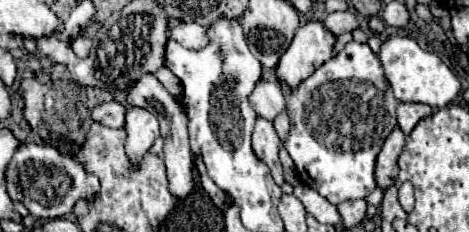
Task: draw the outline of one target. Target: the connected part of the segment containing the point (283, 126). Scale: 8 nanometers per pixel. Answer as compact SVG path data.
M284 110L284 112L280 112L280 114L276 116L276 120L274 120L274 128L276 128L276 132L278 132L280 140L284 140L284 138L286 138L286 130L290 128L290 122L288 122L288 112L286 112L286 110Z

